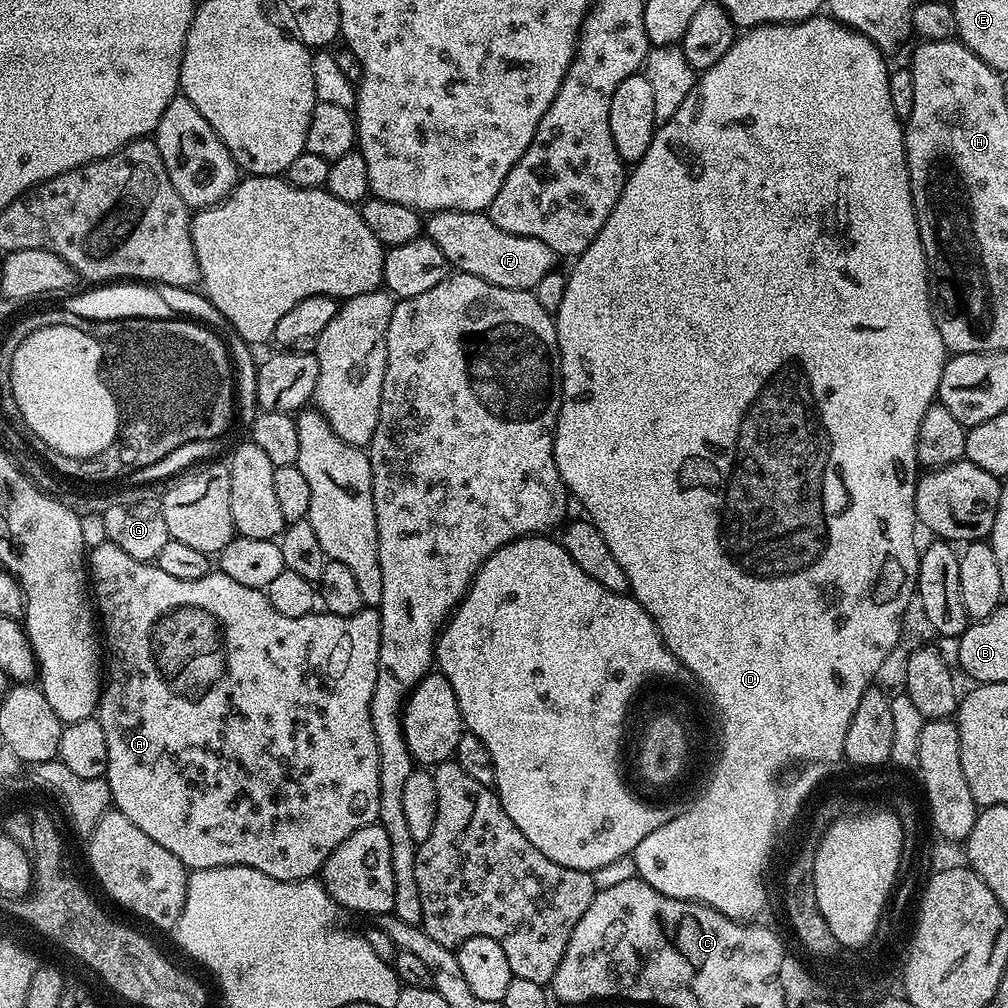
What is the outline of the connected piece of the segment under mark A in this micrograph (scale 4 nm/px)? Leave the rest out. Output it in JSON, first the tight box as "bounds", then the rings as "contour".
{"bounds":[86,538,380,880],"contour":[[[104,538],[101,541],[101,544],[96,544],[93,548],[91,545],[86,556],[86,567],[90,577],[90,592],[94,597],[94,608],[102,621],[102,644],[106,649],[106,679],[102,684],[98,719],[102,726],[102,734],[106,734],[106,754],[108,755],[106,779],[112,791],[115,811],[126,814],[126,818],[130,818],[130,822],[134,822],[134,826],[138,826],[142,834],[150,834],[150,838],[154,838],[158,846],[170,850],[170,854],[174,854],[174,858],[181,860],[185,868],[189,870],[246,866],[254,870],[262,870],[262,874],[270,874],[270,878],[279,880],[307,880],[315,877],[323,869],[326,858],[330,858],[330,854],[334,854],[334,850],[338,850],[338,846],[342,846],[342,842],[346,842],[346,838],[354,834],[354,830],[367,824],[377,823],[380,818],[380,755],[378,754],[378,742],[374,738],[374,722],[370,716],[370,702],[374,698],[374,682],[378,678],[379,611],[375,607],[364,606],[352,616],[335,616],[325,610],[313,610],[304,617],[286,618],[285,615],[274,610],[264,590],[242,586],[242,582],[234,582],[234,578],[230,578],[224,572],[213,570],[207,572],[202,578],[194,578],[194,582],[182,582],[182,578],[170,578],[170,574],[165,574],[154,562],[144,563],[135,560],[109,539]]]}

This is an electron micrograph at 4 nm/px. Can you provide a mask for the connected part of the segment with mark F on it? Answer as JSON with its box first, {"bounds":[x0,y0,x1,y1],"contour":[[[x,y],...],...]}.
{"bounds":[426,208,558,292],"contour":[[[457,208],[433,212],[426,220],[426,235],[434,242],[434,246],[438,246],[438,250],[442,250],[442,254],[446,254],[449,265],[455,271],[474,274],[474,278],[482,278],[494,286],[510,290],[527,292],[536,289],[538,282],[542,282],[542,278],[550,274],[558,263],[556,252],[550,250],[546,242],[538,242],[538,238],[522,238],[518,234],[506,234],[499,226],[494,226],[494,222],[484,212],[463,212]]]}

